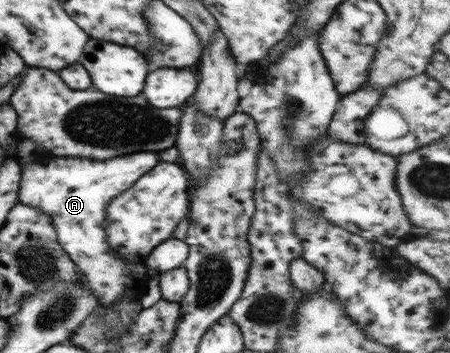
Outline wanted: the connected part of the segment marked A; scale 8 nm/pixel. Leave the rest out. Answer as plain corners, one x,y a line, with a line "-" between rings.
137,152
108,160
96,160
89,158
76,157
54,157
45,162
36,161
35,163
21,164
21,179
17,198
18,204
38,208
48,214
52,225
56,229
57,239
60,246
70,255
75,262
78,272
84,278
91,291
98,297
100,306
109,307
115,303
122,295
124,290
135,285
138,280
134,274
128,270
127,260
124,260
108,244
106,231
104,230
106,221
106,207
108,203
130,188
143,174
151,171
159,163
157,152

